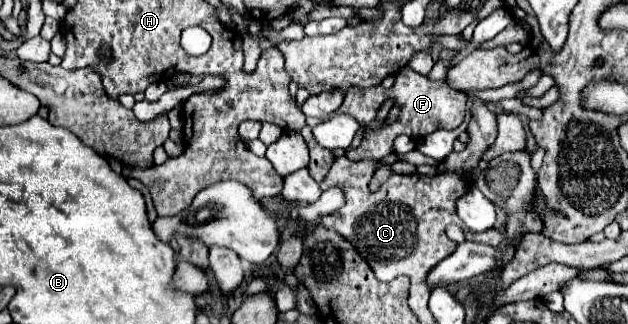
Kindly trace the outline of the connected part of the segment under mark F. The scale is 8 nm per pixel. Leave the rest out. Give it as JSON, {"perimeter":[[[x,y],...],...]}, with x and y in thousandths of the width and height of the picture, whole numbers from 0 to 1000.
{"perimeter":[[[643,204],[640,216],[634,216],[631,253],[621,272],[621,284],[627,284],[627,290],[634,284],[637,290],[637,296],[627,296],[627,302],[640,327],[640,358],[627,383],[621,383],[618,395],[605,395],[605,407],[599,420],[599,444],[605,444],[605,457],[611,457],[611,451],[615,457],[624,457],[627,426],[637,420],[637,414],[646,414],[656,432],[669,432],[678,414],[691,407],[697,395],[697,383],[707,401],[723,401],[742,364],[742,302],[736,302],[736,284],[720,278],[707,247],[688,253],[678,235],[662,228],[650,204]]]}

